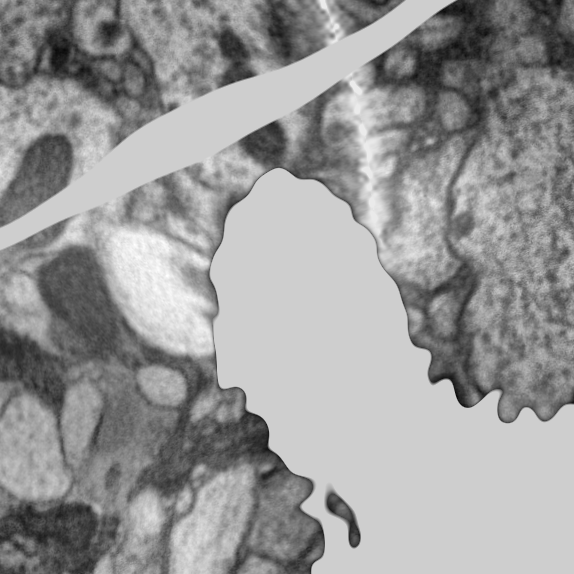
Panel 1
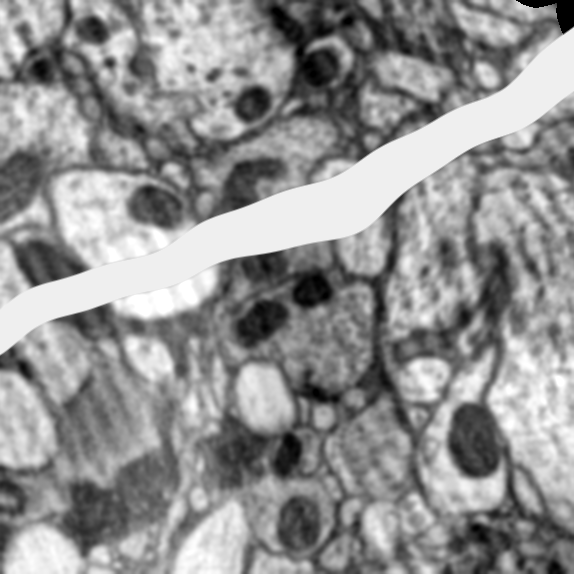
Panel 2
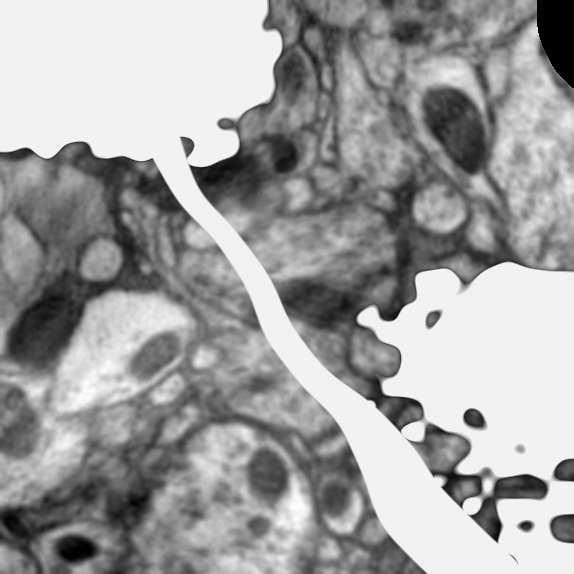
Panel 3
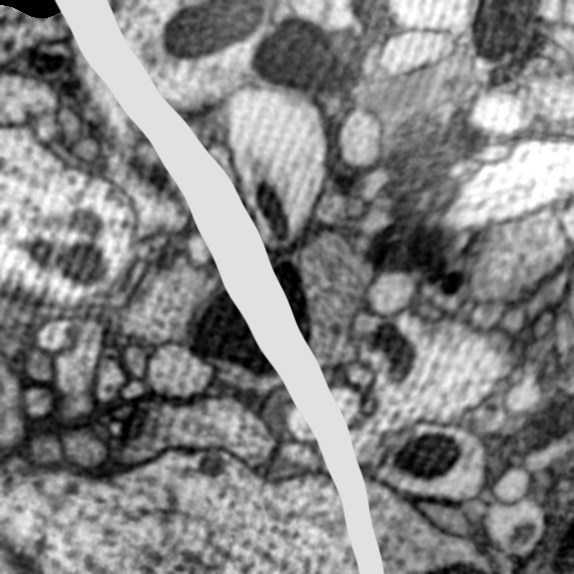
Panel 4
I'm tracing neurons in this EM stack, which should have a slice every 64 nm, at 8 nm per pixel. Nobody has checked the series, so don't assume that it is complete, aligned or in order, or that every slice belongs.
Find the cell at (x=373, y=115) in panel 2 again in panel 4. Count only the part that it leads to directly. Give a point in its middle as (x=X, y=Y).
(x=110, y=375)

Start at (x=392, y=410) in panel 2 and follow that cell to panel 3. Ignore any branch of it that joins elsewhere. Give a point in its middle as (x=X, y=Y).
(x=327, y=152)

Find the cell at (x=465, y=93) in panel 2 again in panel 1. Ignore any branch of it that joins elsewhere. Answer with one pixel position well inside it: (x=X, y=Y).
(x=454, y=111)

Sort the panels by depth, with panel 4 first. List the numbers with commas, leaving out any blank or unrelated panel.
4, 1, 3, 2

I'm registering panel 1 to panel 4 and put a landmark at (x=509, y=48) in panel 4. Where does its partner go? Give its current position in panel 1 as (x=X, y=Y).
(x=85, y=543)

